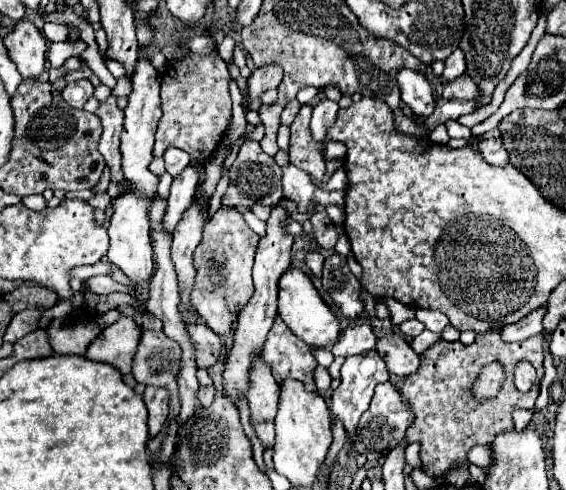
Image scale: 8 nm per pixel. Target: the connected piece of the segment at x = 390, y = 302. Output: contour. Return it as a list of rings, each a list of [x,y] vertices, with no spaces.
[[[383,297],[383,301],[387,303],[387,307],[389,307],[389,311],[391,311],[391,321],[393,321],[395,325],[403,323],[405,319],[413,319],[413,317],[415,317],[415,309],[413,309],[413,307],[407,307],[407,305],[399,303],[397,299],[391,299],[391,297]]]

